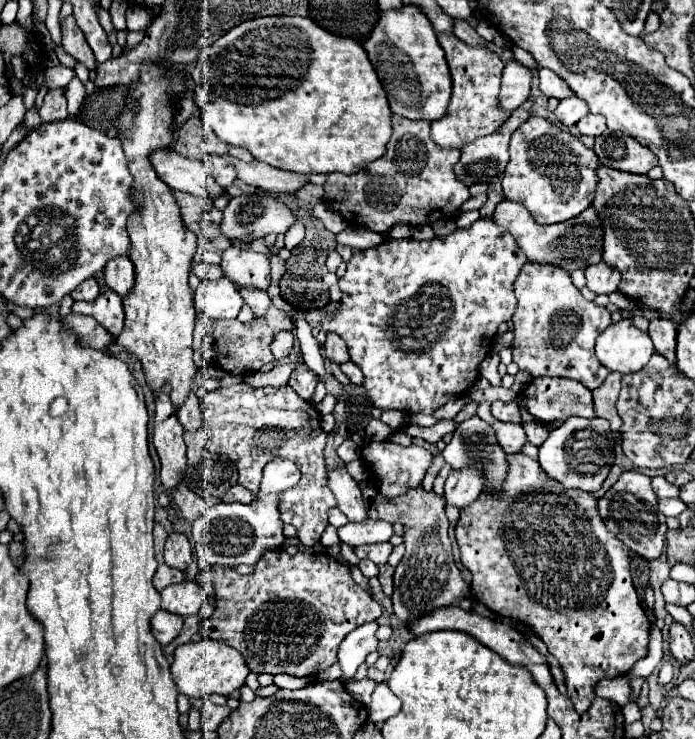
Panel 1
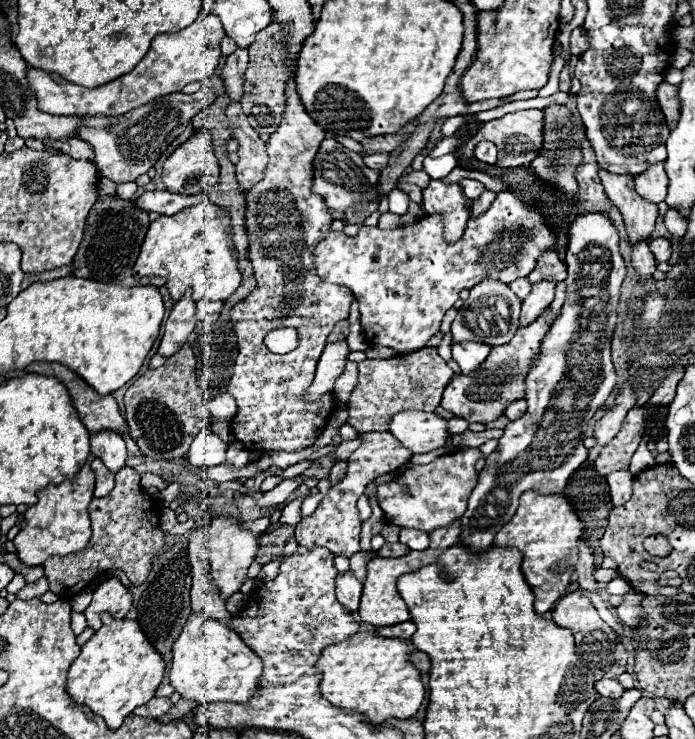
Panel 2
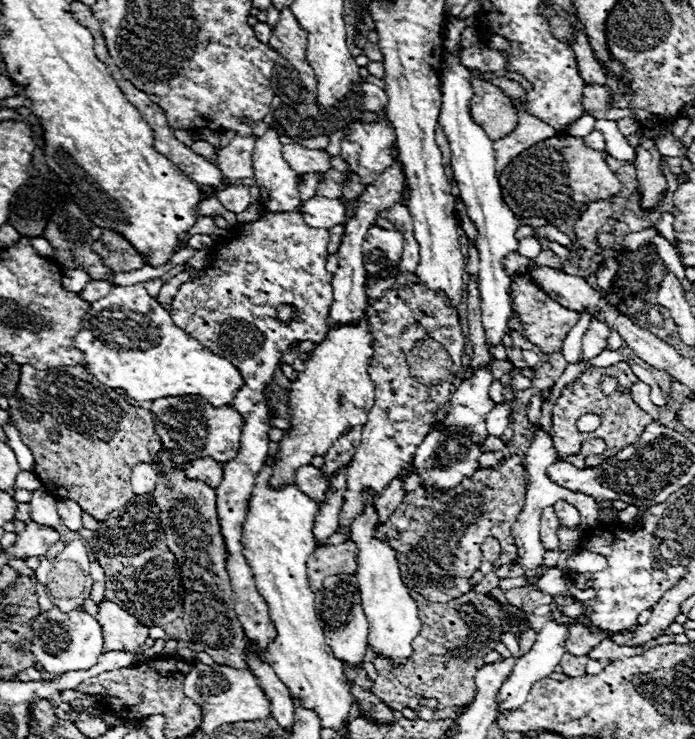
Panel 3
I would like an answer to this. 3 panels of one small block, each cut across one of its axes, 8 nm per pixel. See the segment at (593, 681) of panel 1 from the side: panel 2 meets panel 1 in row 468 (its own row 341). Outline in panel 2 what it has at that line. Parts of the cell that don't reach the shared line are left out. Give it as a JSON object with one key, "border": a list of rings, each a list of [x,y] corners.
{"border":[[[546,308],[538,320],[534,320],[530,326],[520,328],[506,346],[494,346],[490,358],[482,362],[482,370],[478,370],[478,374],[454,374],[450,386],[446,386],[444,390],[440,406],[444,410],[450,410],[454,416],[466,418],[468,422],[488,424],[500,418],[512,402],[522,400],[526,396],[526,374],[534,368],[542,338],[548,334],[558,314],[560,310],[552,312],[550,308]]]}

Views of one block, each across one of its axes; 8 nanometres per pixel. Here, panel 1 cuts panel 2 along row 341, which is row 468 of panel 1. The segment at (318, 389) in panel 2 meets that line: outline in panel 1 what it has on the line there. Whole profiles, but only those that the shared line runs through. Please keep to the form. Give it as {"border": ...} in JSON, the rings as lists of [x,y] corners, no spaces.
{"border":[[[338,468],[338,470],[330,472],[328,486],[336,496],[338,508],[348,516],[350,522],[368,520],[368,510],[366,510],[364,496],[362,496],[356,480],[346,472],[346,468]]]}

